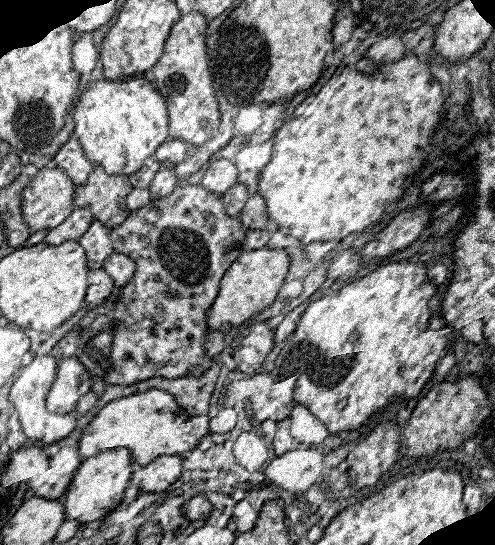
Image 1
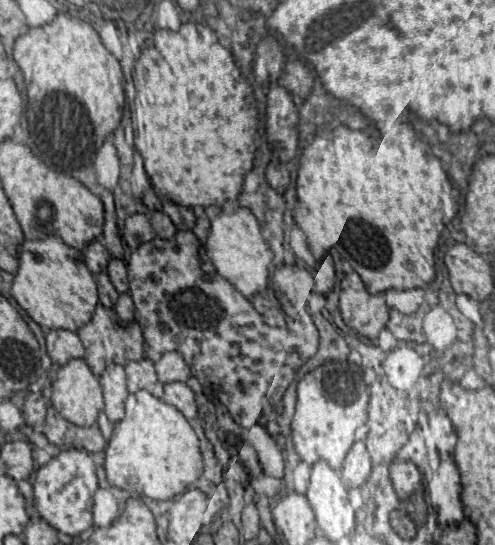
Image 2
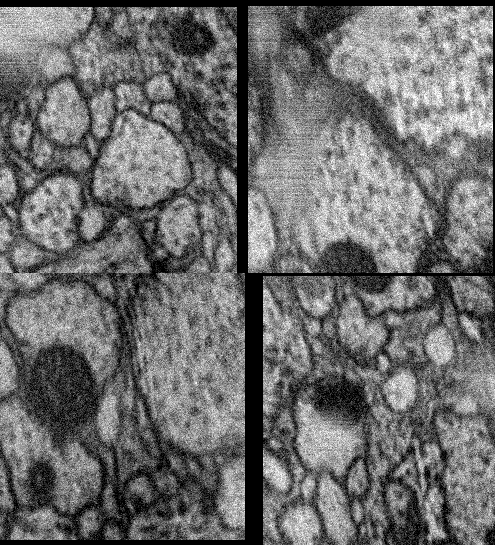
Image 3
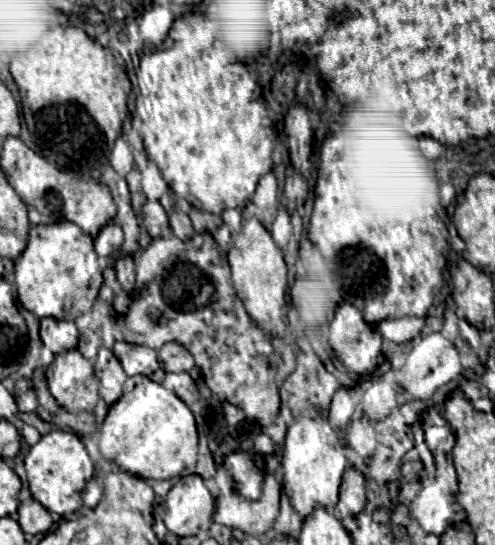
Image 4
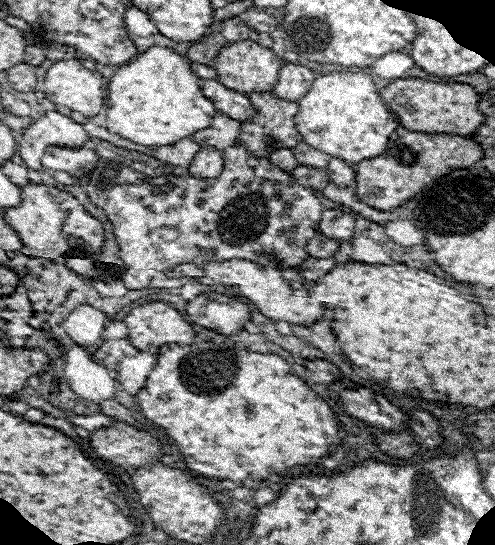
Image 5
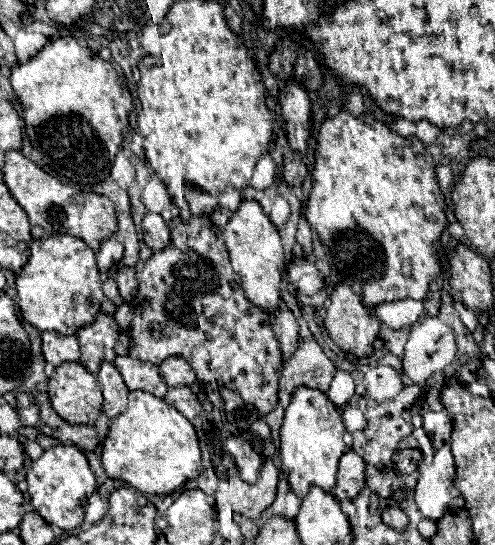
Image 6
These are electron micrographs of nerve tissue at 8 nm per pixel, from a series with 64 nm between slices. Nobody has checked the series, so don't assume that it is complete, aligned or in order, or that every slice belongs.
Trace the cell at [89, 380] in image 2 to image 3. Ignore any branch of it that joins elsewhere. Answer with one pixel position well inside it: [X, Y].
[66, 118]

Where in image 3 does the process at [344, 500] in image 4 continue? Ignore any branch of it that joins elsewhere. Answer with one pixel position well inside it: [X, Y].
[358, 478]

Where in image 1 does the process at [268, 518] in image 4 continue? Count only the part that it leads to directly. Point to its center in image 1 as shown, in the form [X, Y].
[27, 396]

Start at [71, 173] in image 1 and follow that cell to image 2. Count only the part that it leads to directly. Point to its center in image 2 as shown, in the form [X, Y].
[62, 345]

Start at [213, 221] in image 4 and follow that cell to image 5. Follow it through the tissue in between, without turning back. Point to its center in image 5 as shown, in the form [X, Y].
[311, 270]

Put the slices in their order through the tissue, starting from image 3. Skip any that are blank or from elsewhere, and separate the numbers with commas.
3, 2, 5, 1, 6, 4

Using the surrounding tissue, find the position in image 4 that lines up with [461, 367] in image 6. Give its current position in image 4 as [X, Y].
[463, 382]

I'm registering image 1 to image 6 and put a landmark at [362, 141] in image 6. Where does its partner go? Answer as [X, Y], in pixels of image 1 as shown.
[402, 301]

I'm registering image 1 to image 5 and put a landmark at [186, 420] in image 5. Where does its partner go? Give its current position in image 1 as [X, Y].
[371, 386]

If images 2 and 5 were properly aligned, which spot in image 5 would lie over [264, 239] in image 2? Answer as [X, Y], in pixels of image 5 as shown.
[283, 323]

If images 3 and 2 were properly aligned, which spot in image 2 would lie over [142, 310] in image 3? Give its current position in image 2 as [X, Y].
[143, 77]

